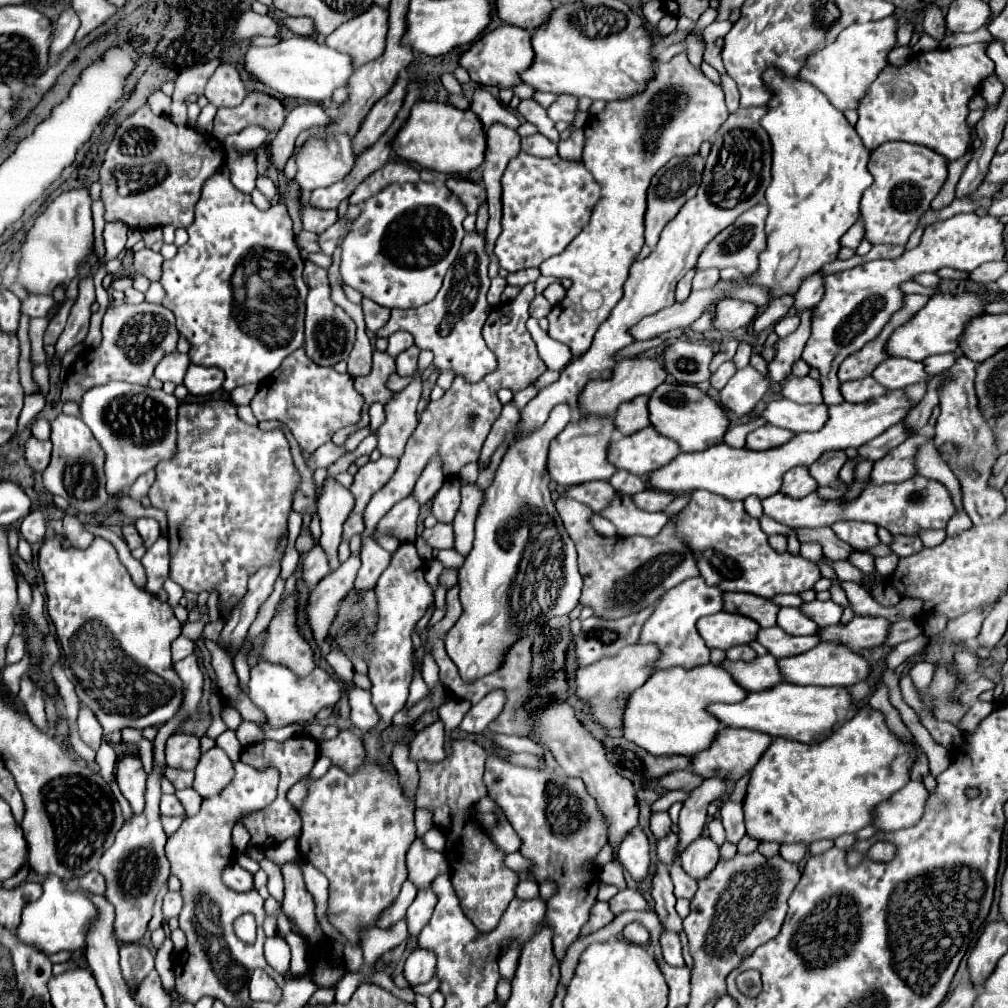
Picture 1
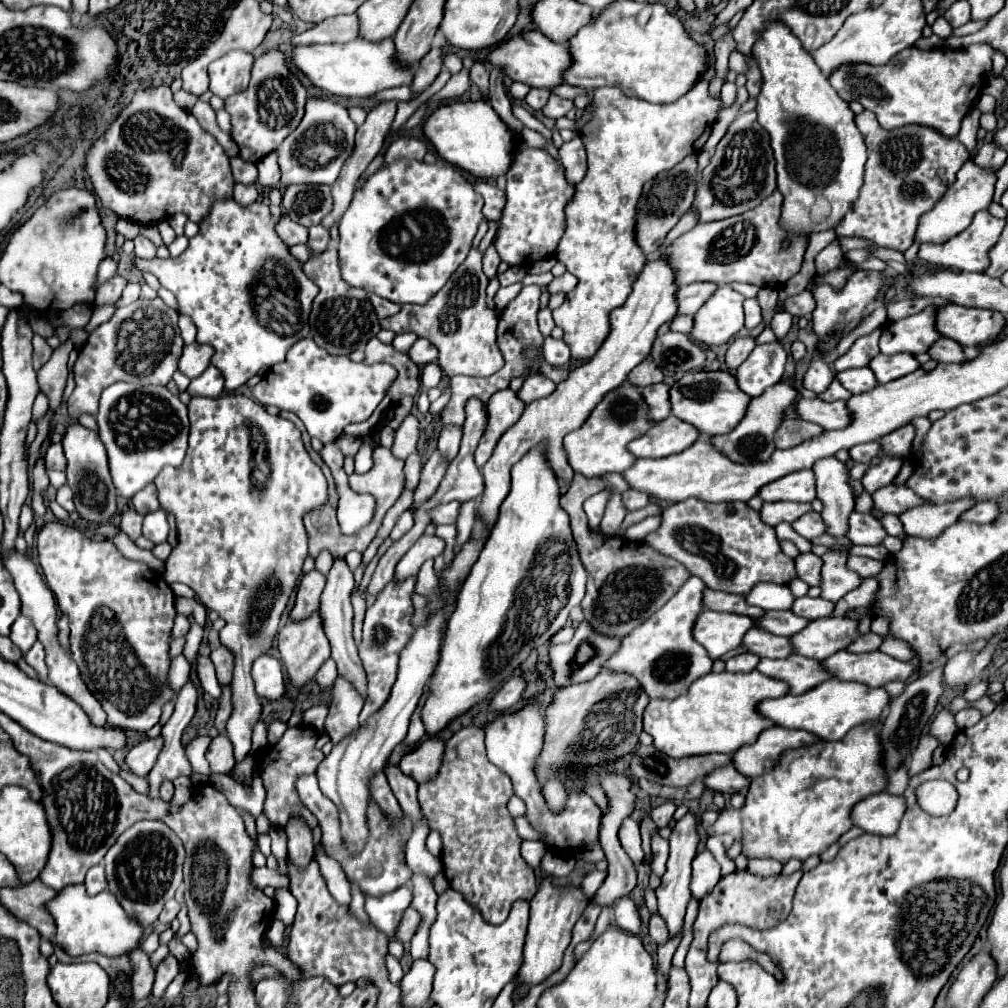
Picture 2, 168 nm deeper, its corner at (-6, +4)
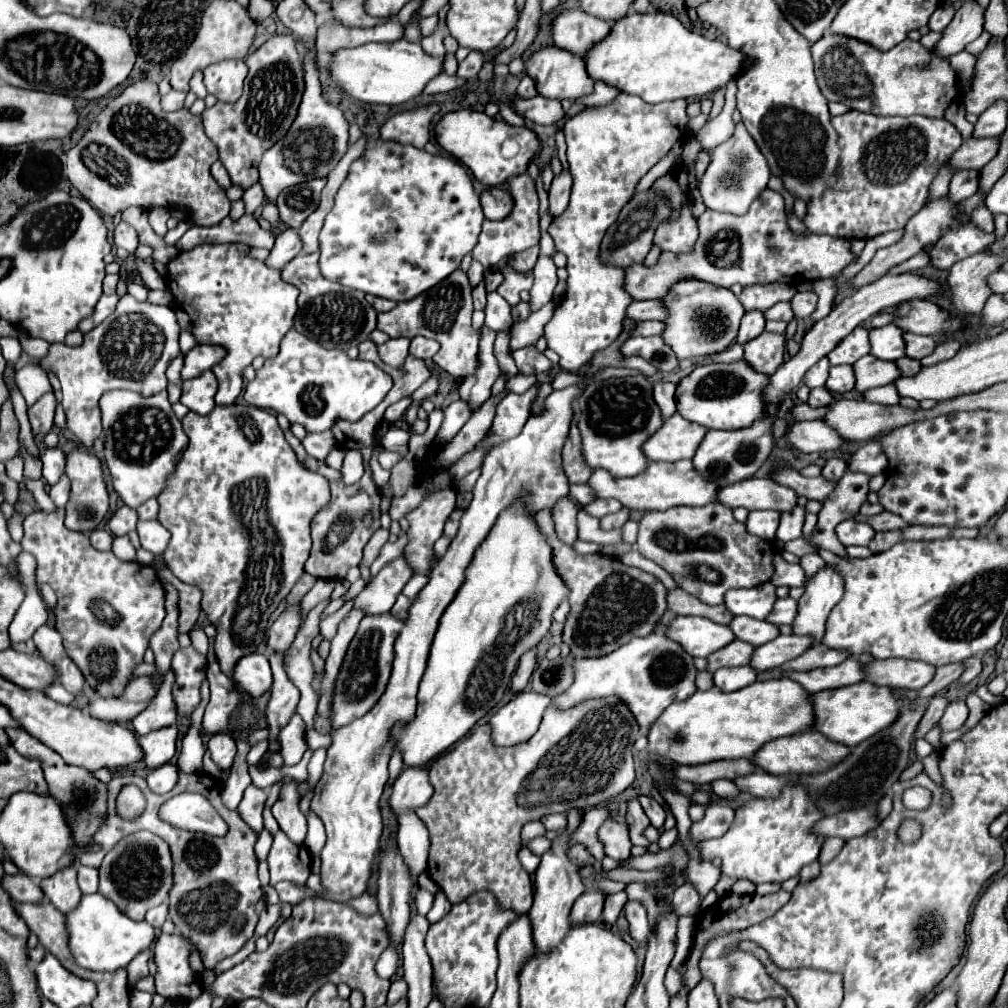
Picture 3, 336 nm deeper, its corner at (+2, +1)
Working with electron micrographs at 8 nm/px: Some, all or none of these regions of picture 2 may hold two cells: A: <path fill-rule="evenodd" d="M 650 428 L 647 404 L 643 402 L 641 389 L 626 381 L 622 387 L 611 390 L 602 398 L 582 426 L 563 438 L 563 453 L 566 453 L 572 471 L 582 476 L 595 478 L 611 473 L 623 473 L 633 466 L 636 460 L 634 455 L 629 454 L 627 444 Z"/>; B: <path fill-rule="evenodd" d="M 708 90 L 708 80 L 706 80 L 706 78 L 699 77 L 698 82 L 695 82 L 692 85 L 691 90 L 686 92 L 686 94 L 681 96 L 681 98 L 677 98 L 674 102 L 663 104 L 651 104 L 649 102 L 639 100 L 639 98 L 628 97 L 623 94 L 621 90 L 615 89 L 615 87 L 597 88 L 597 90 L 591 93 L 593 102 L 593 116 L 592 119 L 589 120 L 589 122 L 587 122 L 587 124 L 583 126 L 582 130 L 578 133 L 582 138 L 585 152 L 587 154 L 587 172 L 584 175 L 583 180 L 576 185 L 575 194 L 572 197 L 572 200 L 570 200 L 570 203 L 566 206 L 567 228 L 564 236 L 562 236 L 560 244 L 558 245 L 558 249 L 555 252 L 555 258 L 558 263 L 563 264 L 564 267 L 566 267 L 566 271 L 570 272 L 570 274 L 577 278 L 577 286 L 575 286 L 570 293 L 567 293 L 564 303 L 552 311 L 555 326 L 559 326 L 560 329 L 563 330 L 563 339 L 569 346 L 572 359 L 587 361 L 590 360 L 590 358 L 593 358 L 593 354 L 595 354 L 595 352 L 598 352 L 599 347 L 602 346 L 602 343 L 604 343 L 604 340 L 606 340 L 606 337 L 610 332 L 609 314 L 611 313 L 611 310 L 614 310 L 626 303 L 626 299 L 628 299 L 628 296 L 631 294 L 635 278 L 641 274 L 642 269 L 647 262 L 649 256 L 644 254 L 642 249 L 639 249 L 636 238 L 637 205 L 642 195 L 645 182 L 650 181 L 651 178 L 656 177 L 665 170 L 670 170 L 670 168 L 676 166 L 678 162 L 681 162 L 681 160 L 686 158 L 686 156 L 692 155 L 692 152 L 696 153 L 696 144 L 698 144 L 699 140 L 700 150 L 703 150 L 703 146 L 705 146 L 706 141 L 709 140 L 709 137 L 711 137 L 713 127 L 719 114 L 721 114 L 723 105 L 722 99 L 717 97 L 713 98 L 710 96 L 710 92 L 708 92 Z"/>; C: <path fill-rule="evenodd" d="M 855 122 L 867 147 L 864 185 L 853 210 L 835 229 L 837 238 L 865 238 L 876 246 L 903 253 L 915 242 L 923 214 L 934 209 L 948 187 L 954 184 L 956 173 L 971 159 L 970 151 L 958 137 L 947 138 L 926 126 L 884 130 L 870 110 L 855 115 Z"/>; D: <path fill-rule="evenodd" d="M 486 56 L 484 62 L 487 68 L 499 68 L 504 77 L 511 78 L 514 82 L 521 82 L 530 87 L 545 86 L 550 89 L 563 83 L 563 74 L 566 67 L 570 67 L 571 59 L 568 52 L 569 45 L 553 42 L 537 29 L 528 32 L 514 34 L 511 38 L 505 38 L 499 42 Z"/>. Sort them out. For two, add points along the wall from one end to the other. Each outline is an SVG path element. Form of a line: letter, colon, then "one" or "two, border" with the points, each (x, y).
A: one
B: one
C: one
D: one

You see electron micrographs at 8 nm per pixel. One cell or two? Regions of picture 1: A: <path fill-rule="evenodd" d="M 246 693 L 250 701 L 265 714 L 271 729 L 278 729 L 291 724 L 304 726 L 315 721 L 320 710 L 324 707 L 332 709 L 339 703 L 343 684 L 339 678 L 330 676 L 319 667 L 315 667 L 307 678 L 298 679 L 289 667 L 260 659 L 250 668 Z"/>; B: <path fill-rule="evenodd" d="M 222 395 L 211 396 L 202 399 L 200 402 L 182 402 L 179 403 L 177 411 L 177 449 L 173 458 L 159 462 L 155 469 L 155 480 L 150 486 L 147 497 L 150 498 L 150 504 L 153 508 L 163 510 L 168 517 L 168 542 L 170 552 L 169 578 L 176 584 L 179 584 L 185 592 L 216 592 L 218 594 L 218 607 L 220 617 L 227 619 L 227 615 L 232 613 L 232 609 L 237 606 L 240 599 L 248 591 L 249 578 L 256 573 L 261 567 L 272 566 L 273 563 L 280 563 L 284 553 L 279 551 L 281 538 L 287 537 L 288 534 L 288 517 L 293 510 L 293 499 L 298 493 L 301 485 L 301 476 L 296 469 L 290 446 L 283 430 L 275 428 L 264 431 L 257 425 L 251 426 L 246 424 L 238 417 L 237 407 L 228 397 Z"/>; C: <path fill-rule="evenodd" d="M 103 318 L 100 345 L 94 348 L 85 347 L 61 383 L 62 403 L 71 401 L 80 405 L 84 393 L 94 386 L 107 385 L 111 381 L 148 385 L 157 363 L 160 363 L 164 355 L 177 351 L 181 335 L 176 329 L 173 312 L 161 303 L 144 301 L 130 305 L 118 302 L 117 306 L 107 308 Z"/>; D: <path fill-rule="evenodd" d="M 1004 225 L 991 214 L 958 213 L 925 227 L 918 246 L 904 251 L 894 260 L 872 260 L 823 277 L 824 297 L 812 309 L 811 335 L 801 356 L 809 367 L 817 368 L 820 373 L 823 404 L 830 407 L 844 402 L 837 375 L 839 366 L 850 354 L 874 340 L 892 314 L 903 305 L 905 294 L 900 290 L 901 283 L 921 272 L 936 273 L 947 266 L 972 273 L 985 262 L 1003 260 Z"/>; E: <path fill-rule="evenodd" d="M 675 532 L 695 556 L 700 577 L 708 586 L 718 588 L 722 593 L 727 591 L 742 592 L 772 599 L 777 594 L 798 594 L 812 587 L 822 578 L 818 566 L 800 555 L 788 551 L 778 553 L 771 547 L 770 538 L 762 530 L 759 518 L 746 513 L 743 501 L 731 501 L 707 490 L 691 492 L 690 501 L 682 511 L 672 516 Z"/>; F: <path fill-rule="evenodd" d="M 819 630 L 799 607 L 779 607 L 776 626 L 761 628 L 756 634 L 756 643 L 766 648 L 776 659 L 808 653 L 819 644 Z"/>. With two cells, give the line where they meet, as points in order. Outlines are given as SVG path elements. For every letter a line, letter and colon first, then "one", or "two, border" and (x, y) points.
A: one
B: one
C: one
D: one
E: one
F: two, border (776, 626), (778, 625), (790, 634), (816, 635)

